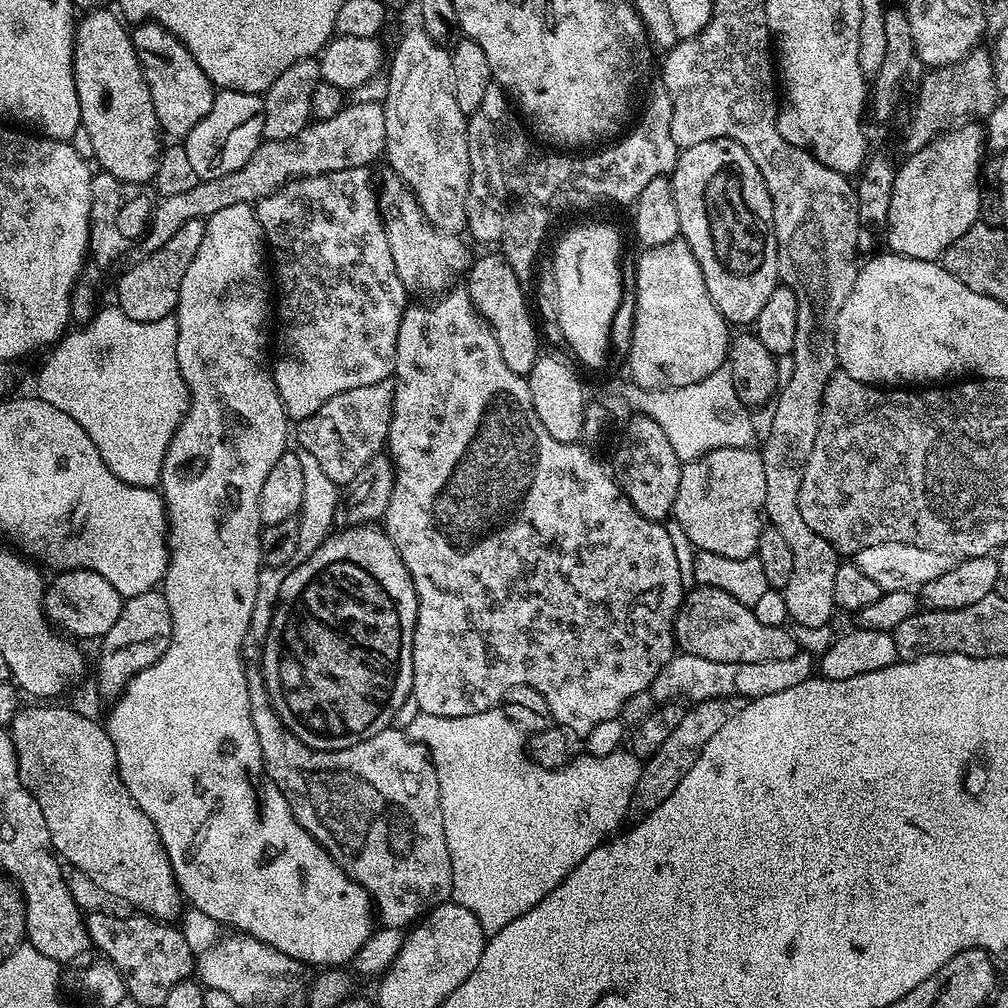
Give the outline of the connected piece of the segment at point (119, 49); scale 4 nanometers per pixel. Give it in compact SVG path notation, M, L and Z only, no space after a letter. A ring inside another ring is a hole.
M93 8L87 14L81 15L84 16L81 20L79 17L74 28L72 69L74 86L78 90L80 126L83 135L88 135L88 144L92 147L92 152L103 171L114 174L114 178L122 178L122 182L148 184L156 179L162 151L160 123L154 114L150 86L146 86L146 78L142 74L142 66L132 45L129 29L125 21L115 11L113 12L108 8Z

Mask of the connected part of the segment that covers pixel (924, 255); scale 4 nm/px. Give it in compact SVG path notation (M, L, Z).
M964 122L943 132L935 140L907 157L908 161L897 167L894 178L894 195L890 197L890 218L886 233L886 248L906 258L939 261L944 251L957 238L962 238L970 226L980 219L980 159L986 153L986 132L976 122Z

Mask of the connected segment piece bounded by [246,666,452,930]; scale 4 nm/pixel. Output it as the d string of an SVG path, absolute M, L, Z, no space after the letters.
M252 666L247 669L248 693L250 694L250 718L254 722L254 734L258 734L258 746L262 750L264 770L268 776L282 790L290 810L298 823L308 831L316 841L328 851L330 858L338 867L354 882L358 882L372 897L375 915L379 923L386 928L407 929L415 925L417 921L428 915L439 904L447 904L452 900L452 863L450 862L450 850L446 846L446 830L442 826L442 806L440 805L440 791L438 790L438 774L432 764L432 758L428 755L428 748L418 742L414 742L408 736L407 731L390 727L374 734L374 738L366 738L366 742L358 742L352 748L346 750L334 750L323 752L306 746L293 732L280 721L278 714L272 705L270 694L264 685L264 675L259 667Z

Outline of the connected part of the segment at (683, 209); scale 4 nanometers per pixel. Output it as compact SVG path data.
M710 138L706 142L698 142L698 146L683 149L677 155L676 168L670 179L674 206L678 206L680 236L690 246L694 258L698 258L698 266L702 270L702 278L706 278L706 290L714 306L718 306L729 325L751 325L758 318L762 306L766 306L770 294L774 294L780 278L772 199L758 166L754 166L754 158L750 158L750 154L746 154L746 150L730 138Z

